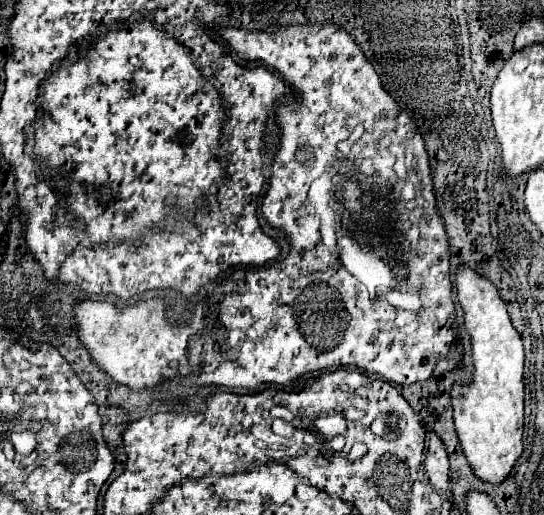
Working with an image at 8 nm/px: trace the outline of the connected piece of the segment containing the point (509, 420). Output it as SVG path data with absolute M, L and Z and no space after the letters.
M466 262L458 264L456 270L456 288L458 288L458 300L464 310L464 326L470 334L472 344L472 378L466 384L454 384L450 396L454 400L454 424L460 438L460 444L464 448L464 454L474 470L474 474L480 480L488 480L492 484L500 484L518 456L522 454L522 432L524 432L524 382L522 382L522 370L524 370L524 348L522 338L512 326L510 314L506 310L506 302L500 298L500 292L496 286L478 274L474 268L470 268Z

